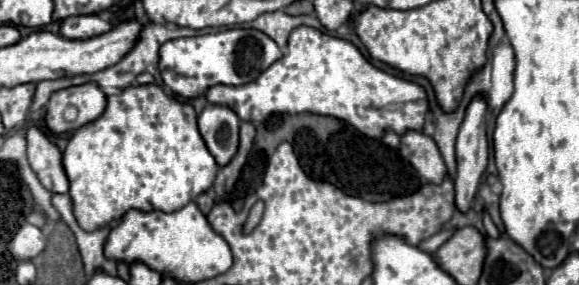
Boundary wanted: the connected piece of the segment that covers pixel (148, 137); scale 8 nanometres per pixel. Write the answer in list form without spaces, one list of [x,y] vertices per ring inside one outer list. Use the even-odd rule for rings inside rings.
[[[155,83],[151,85],[131,85],[127,89],[123,89],[123,93],[119,95],[109,95],[107,97],[107,107],[103,111],[103,115],[83,127],[79,127],[75,131],[75,135],[69,139],[65,151],[63,151],[63,169],[65,169],[65,175],[69,179],[69,197],[73,201],[73,213],[77,215],[77,223],[81,229],[85,231],[93,231],[93,229],[99,229],[111,221],[119,221],[123,217],[123,213],[127,209],[139,209],[139,211],[153,211],[153,209],[161,209],[161,211],[177,211],[181,207],[185,207],[187,203],[195,201],[195,197],[203,191],[207,191],[211,185],[213,185],[213,179],[215,179],[215,173],[217,173],[217,163],[213,159],[213,155],[207,151],[205,147],[205,141],[203,137],[199,135],[199,129],[197,129],[197,115],[193,111],[193,107],[189,103],[183,103],[171,95],[165,95],[163,89]]]

